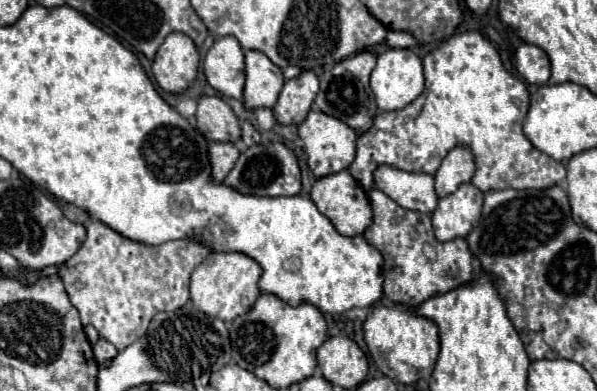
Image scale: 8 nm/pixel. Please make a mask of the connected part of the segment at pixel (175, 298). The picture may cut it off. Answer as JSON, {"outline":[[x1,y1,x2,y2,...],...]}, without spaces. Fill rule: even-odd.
{"outline":[[91,221,87,225,87,239,73,257,57,265,57,275,65,285,71,305,79,311,83,327,93,325,101,339,123,351,145,335,153,315,177,311,189,301,191,271,207,255,209,249,201,241,179,239,149,247,121,237,99,221]]}

